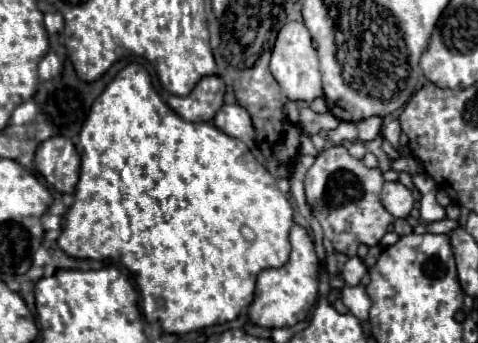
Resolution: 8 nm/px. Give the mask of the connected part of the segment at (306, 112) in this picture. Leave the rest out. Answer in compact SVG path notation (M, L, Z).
M304 107L300 109L300 127L304 131L308 131L310 135L318 133L318 131L328 131L328 129L334 129L338 127L338 119L332 115L332 113L314 113L310 107Z

